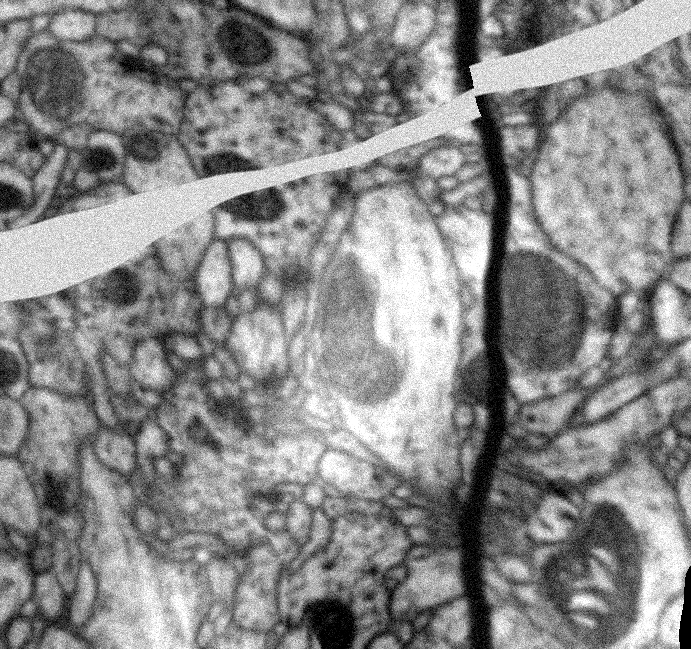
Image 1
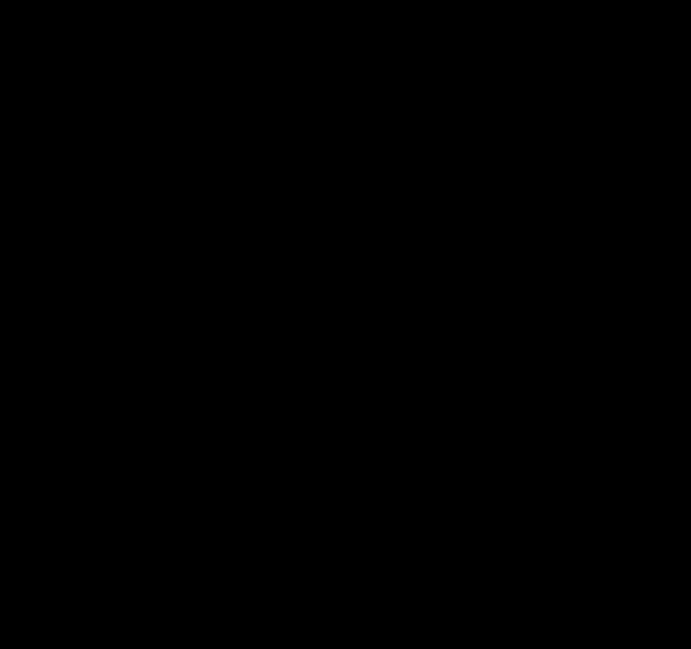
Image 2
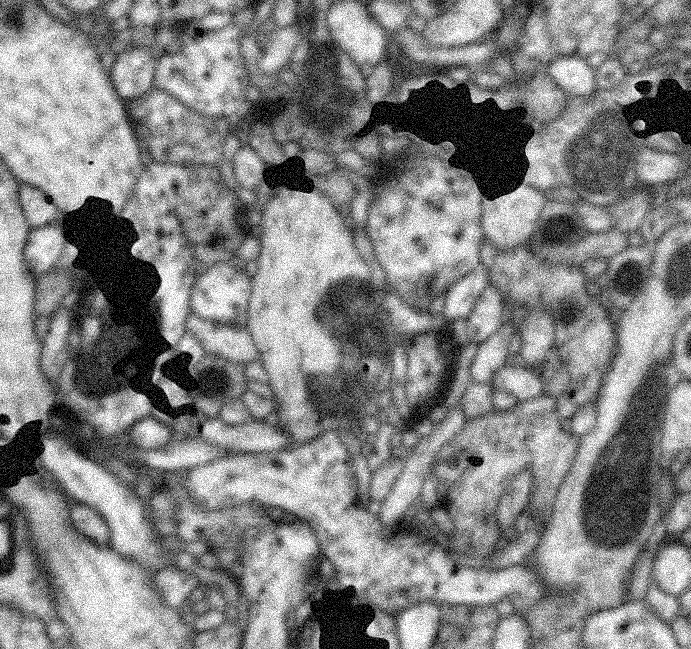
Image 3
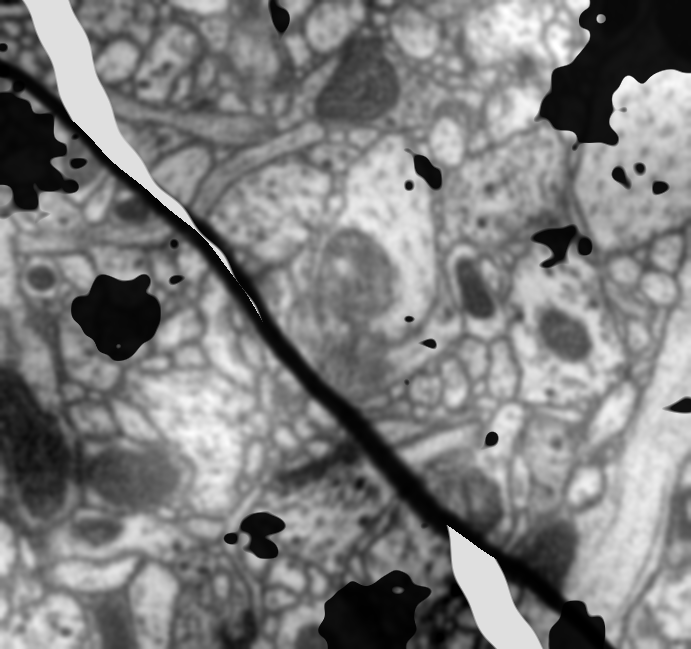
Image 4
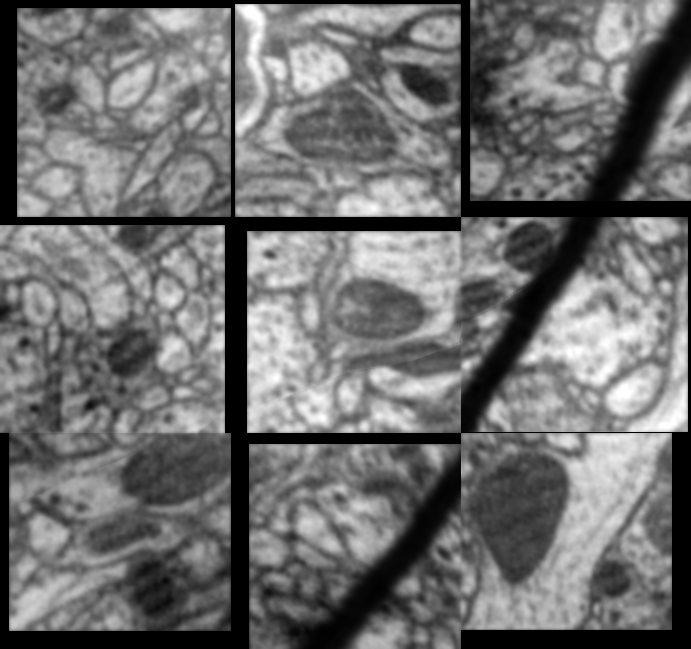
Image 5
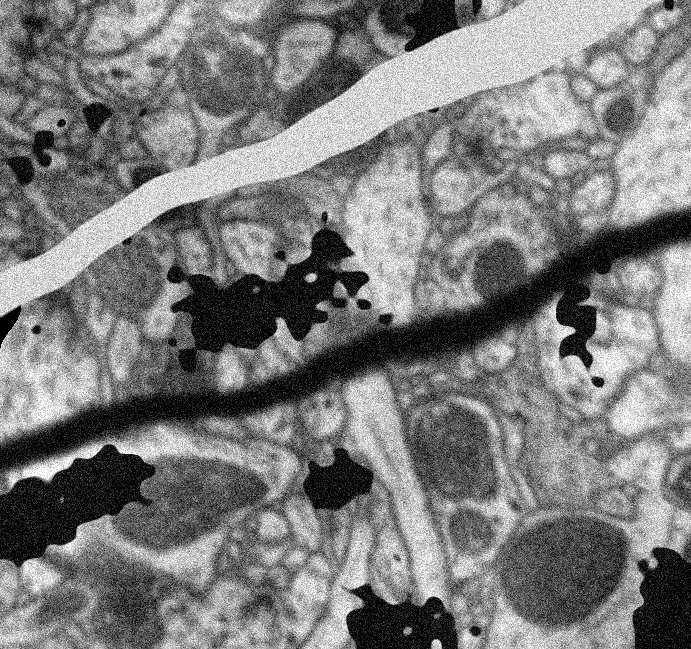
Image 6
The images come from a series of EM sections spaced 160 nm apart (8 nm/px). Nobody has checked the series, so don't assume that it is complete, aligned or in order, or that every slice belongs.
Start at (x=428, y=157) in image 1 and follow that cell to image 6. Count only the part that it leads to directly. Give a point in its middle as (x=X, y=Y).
(x=456, y=186)

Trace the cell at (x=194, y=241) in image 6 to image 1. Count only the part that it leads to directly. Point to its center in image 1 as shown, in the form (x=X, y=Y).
(x=247, y=268)

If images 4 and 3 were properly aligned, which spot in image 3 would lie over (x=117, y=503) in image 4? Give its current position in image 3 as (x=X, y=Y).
(x=547, y=536)

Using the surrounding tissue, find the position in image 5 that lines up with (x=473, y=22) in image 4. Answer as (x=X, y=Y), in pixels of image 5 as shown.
(x=484, y=70)

